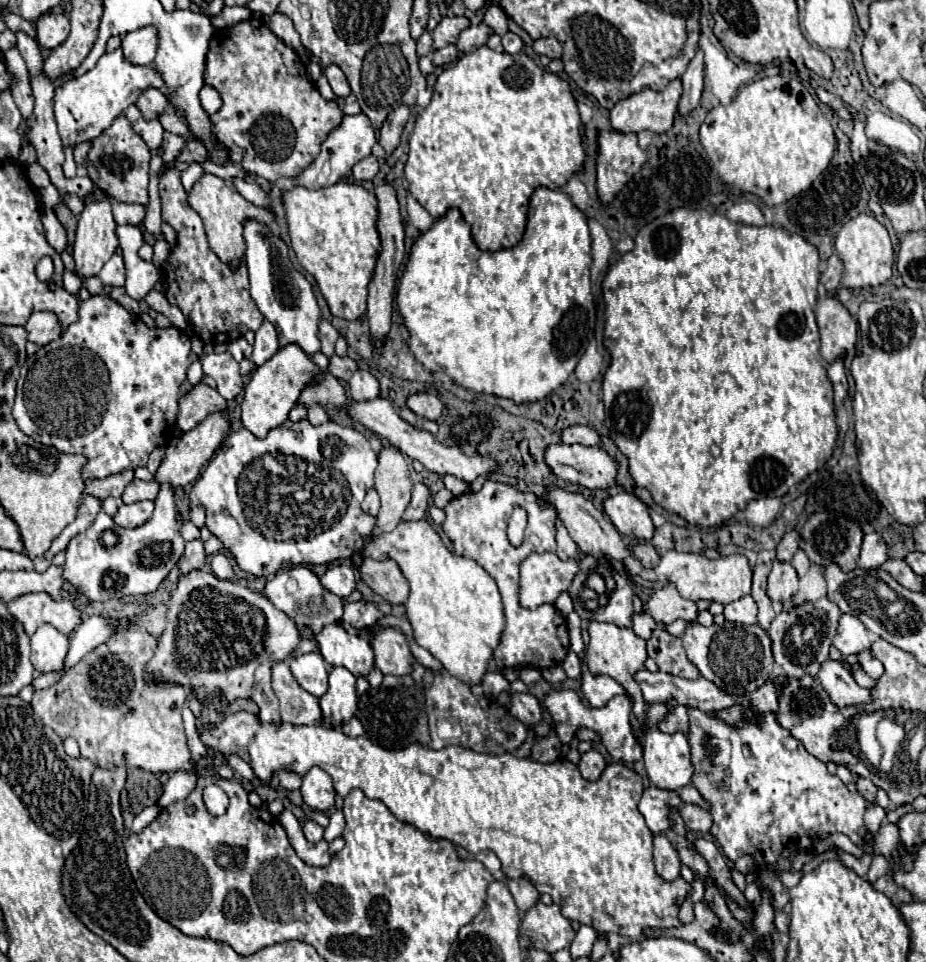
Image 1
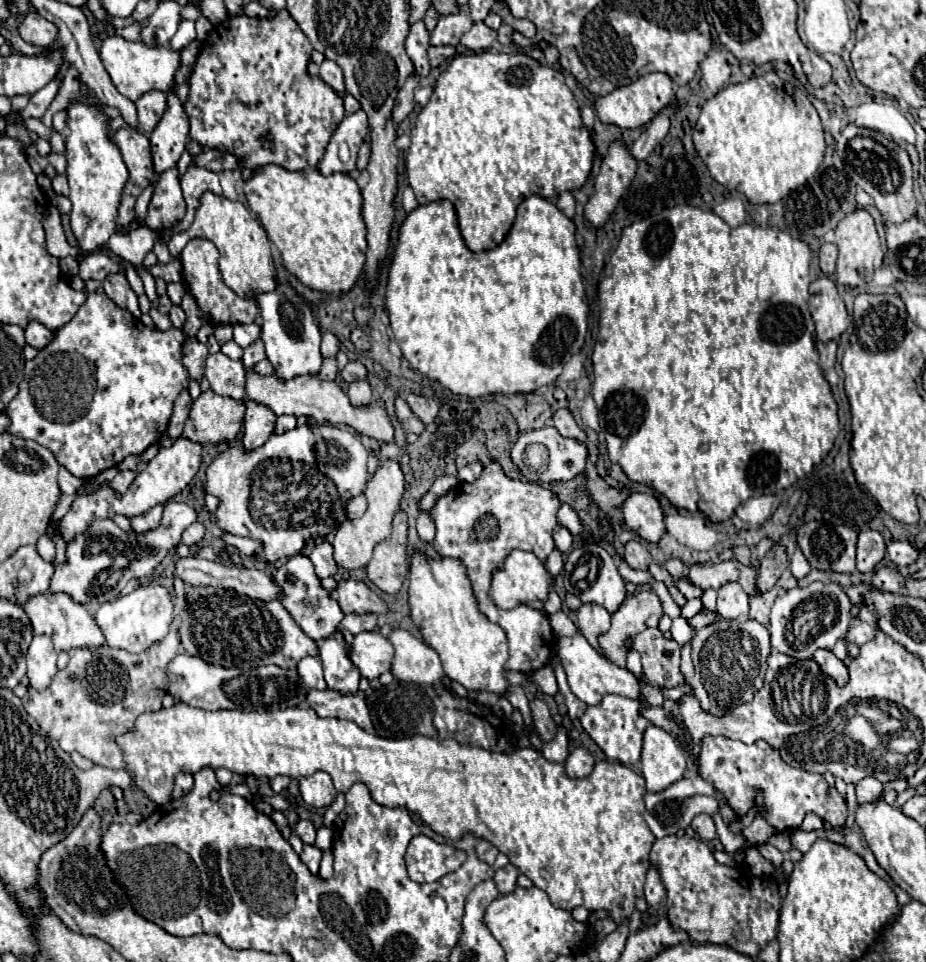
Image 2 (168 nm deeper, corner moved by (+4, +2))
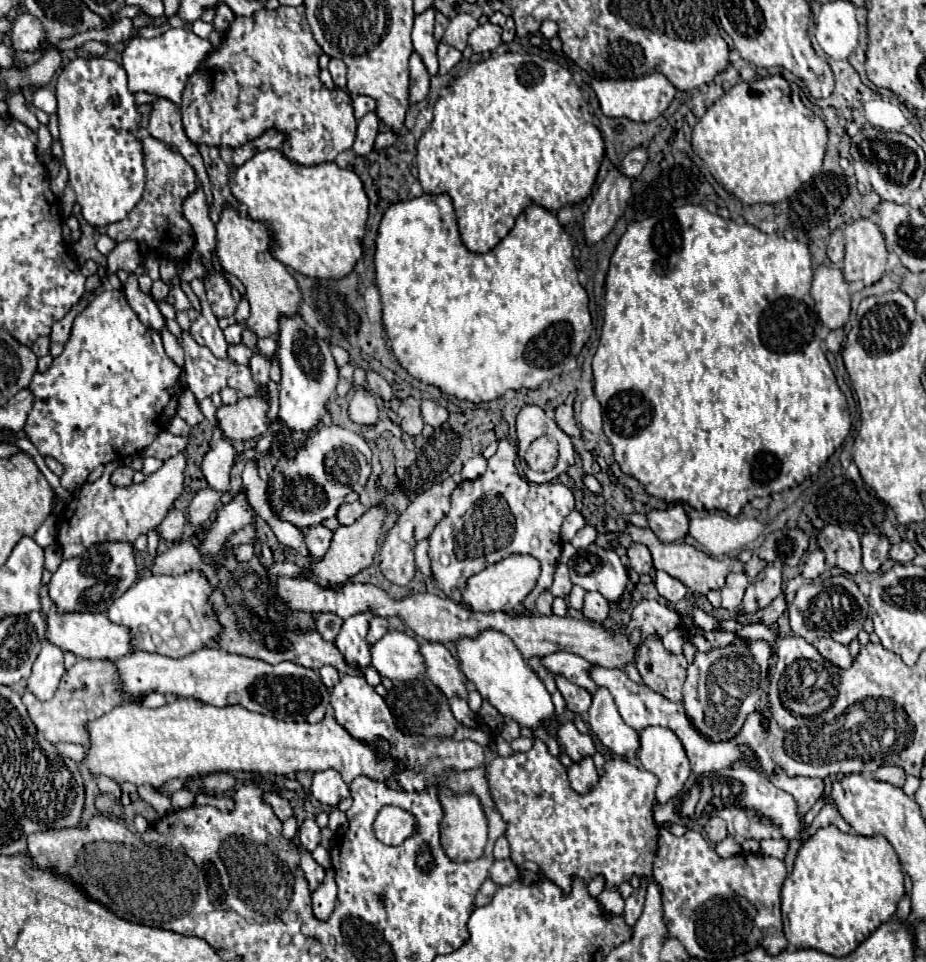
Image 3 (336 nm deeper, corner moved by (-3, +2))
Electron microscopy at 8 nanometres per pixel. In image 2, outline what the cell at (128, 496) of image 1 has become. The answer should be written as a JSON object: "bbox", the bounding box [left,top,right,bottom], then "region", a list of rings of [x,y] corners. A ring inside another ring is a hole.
{"bbox":[110,471,136,493],"region":[[[118,471],[118,475],[112,479],[110,485],[116,493],[124,493],[130,487],[130,483],[134,481],[134,477],[136,477],[134,471]]]}

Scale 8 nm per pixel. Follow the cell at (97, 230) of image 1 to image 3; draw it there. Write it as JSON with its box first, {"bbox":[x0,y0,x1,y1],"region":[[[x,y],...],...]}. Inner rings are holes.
{"bbox":[55,57,145,229],"region":[[[77,57],[63,69],[55,93],[63,159],[85,221],[95,229],[123,221],[139,203],[145,187],[143,153],[137,137],[139,111],[127,89],[123,67],[103,57]]]}

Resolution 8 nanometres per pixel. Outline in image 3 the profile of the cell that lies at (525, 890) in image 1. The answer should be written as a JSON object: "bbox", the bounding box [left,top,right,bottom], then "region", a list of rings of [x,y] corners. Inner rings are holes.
{"bbox":[491,859,519,885],"region":[[[503,859],[503,861],[493,863],[491,881],[495,881],[497,885],[511,885],[517,879],[519,879],[519,869],[515,867],[515,863],[511,859]]]}

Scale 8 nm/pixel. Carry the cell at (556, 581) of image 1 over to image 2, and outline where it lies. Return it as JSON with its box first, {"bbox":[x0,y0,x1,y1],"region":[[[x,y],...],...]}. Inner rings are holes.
{"bbox":[490,549,552,609],"region":[[[514,549],[502,563],[502,567],[494,569],[490,581],[490,597],[500,609],[512,609],[516,605],[528,605],[534,609],[542,609],[552,587],[552,577],[548,575],[546,567],[536,559],[534,553]]]}

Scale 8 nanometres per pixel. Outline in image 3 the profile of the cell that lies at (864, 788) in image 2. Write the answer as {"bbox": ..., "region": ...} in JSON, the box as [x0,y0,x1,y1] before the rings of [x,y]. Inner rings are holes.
{"bbox":[873,767,905,787],"region":[[[879,767],[873,773],[873,779],[879,779],[881,783],[891,783],[893,787],[903,787],[905,773],[901,767]]]}

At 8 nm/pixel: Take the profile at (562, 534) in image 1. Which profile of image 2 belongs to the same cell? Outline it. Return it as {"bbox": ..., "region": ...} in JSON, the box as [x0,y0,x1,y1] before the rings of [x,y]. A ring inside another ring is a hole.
{"bbox":[546,549,562,577],"region":[[[554,549],[552,553],[550,553],[550,557],[548,557],[548,561],[546,561],[546,569],[548,569],[548,573],[552,575],[552,577],[556,577],[560,571],[562,571],[562,553],[558,551],[558,549]]]}

